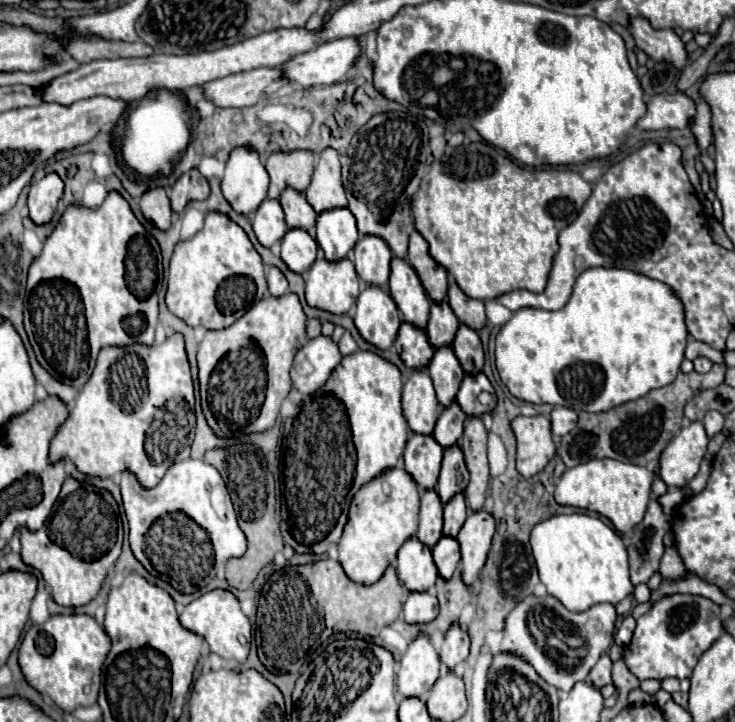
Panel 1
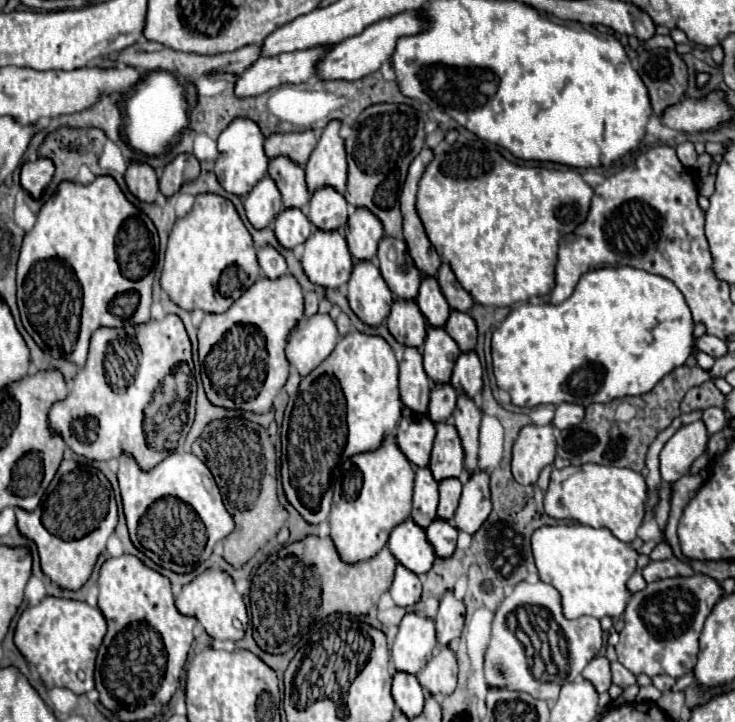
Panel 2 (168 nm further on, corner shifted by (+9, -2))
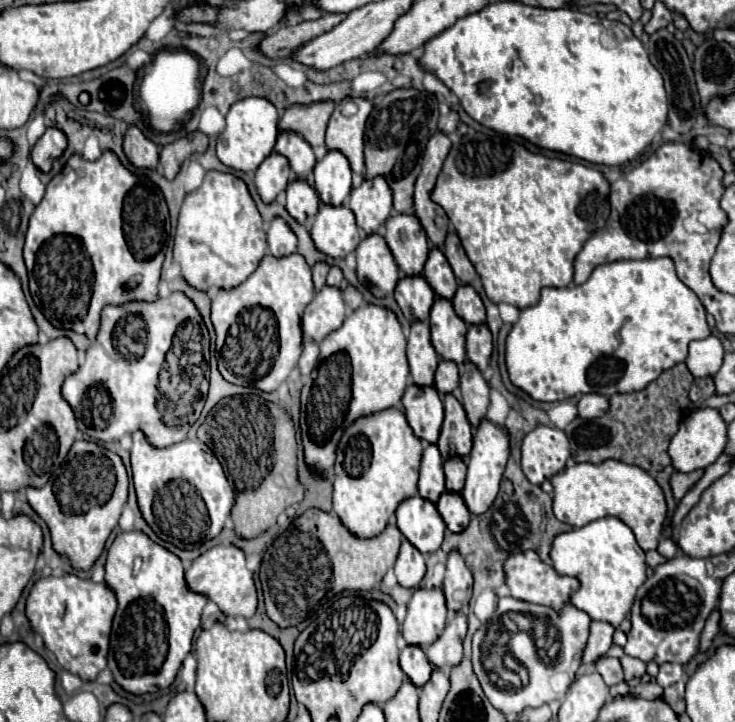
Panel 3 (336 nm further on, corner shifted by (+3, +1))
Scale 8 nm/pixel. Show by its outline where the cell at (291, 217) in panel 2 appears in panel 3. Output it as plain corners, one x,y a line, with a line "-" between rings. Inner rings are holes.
291,180
287,188
285,208
299,224
305,224
309,216
317,216
319,212
317,192
305,180

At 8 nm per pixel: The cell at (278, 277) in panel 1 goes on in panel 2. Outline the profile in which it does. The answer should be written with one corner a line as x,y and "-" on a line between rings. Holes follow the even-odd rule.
271,245
259,247
257,257
259,257
259,265
261,265
265,277
277,279
277,277
287,273
287,263
285,263
283,255
275,247
271,247

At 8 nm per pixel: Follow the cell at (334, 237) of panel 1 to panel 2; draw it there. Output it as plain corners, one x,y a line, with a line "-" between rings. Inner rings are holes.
321,187
311,195
307,215
319,229
339,229
347,223
349,203
333,187

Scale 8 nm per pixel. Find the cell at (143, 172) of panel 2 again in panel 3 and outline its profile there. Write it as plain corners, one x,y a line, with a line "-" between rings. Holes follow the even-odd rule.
129,128
125,134
125,156
135,168
157,168
159,164
159,148
147,140
139,128

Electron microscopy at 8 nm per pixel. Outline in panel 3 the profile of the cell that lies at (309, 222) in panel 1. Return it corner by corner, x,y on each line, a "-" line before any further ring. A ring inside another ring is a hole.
279,132
275,152
289,160
289,168
295,180
309,180
315,168
315,154
311,146
295,132

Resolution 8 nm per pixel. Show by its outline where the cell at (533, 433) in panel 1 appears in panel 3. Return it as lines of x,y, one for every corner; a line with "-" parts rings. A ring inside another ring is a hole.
539,424
521,444
521,468
531,484
541,484
565,470
569,460
569,440
563,430

